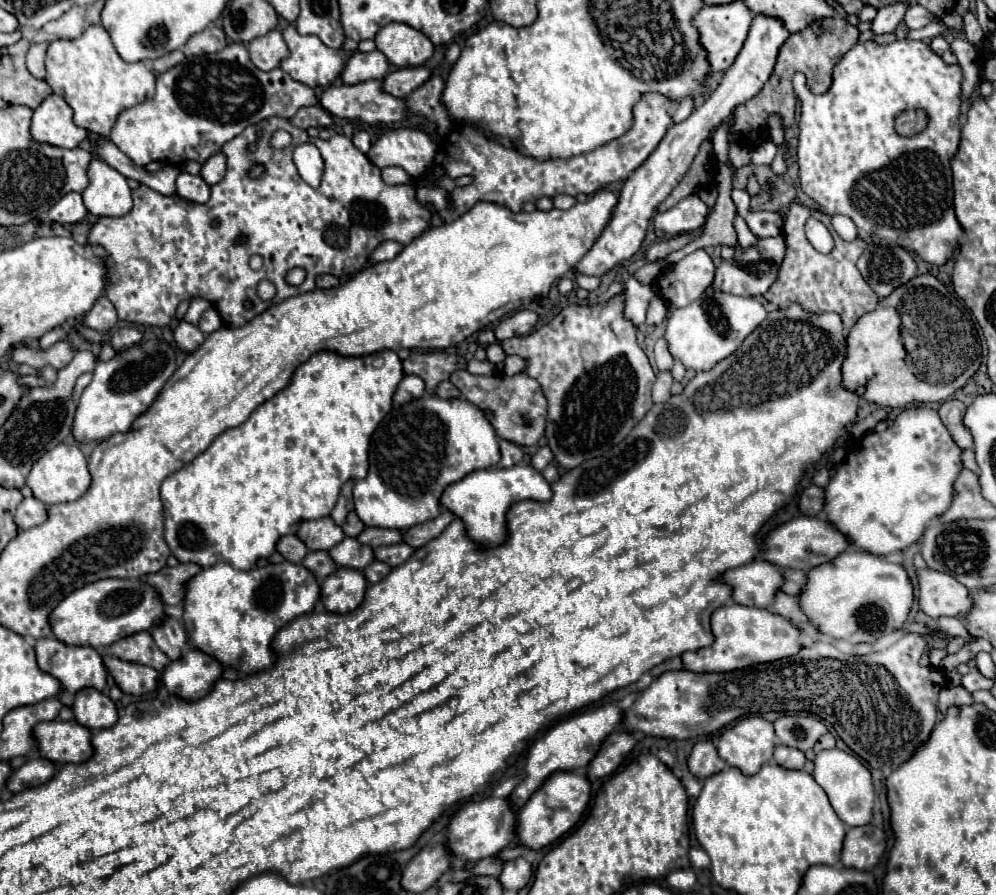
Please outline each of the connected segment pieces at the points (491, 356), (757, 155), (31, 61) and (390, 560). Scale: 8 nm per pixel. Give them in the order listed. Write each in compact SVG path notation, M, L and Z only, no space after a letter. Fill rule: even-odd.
M493 343L493 345L487 345L487 359L493 363L493 365L499 365L505 361L505 351L499 343Z
M763 141L759 147L753 149L753 161L751 163L757 163L757 165L771 163L775 153L777 153L777 145L771 143L771 141Z
M33 43L29 53L27 53L27 69L33 77L37 79L45 79L45 53L47 53L47 43Z
M407 543L401 545L387 545L387 547L377 547L375 549L375 557L383 563L387 563L389 567L399 567L399 563L405 563L405 559L409 559L409 555L413 555L413 547L409 547Z

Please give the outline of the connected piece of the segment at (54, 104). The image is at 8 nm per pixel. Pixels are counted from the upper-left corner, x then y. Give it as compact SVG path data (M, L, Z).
M51 95L33 111L31 135L39 143L73 149L89 133L73 123L73 109L59 95Z

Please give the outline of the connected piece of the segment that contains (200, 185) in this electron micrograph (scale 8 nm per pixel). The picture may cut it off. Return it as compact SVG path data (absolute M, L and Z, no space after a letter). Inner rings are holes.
M179 173L177 175L177 195L193 201L193 203L207 203L209 201L209 185L199 177L191 173Z

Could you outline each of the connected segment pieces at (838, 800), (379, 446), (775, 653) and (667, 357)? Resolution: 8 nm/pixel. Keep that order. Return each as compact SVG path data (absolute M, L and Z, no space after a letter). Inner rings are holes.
M837 747L817 753L813 777L829 795L829 801L843 823L847 823L851 827L861 827L861 825L871 823L873 805L875 805L875 789L873 789L873 781L871 781L871 773L855 755L845 753Z
M423 395L401 407L393 407L391 413L379 423L373 433L369 449L369 473L365 479L355 481L353 501L359 519L367 527L399 529L425 523L441 513L441 493L447 485L463 479L471 471L495 467L501 459L499 437L487 419L487 415L465 399L441 399L437 395Z
M727 603L713 613L711 629L715 635L715 643L697 651L687 651L683 655L685 669L695 671L695 673L737 671L749 665L771 663L783 657L793 657L803 647L799 641L801 631L791 619L771 613L769 609L761 609L761 607L745 607L739 603Z
M663 337L657 339L657 343L655 343L655 363L657 363L659 371L669 371L673 367L673 355L669 353Z

